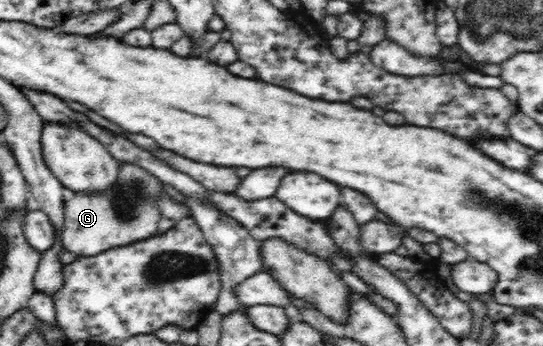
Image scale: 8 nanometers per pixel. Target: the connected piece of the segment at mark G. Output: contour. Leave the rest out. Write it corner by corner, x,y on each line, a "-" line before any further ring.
121,163
119,176
116,177
115,185
108,191
94,191
94,193
78,193
70,191
64,199
64,230
61,236
63,247
82,257
92,257
108,249
130,245
140,241
148,240
157,233
158,221
161,218
161,211
157,206
159,195
164,192
166,183
160,181
148,172
134,164

